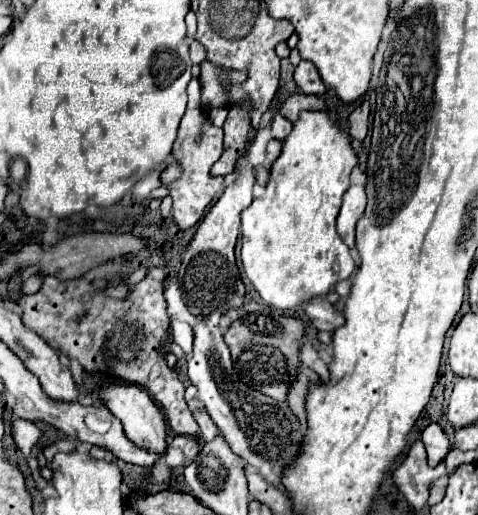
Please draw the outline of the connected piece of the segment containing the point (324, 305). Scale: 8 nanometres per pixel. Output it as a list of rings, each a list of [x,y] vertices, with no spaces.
[[[312,298],[310,302],[306,302],[304,310],[318,330],[334,332],[336,328],[344,326],[344,314],[338,312],[326,298]]]

